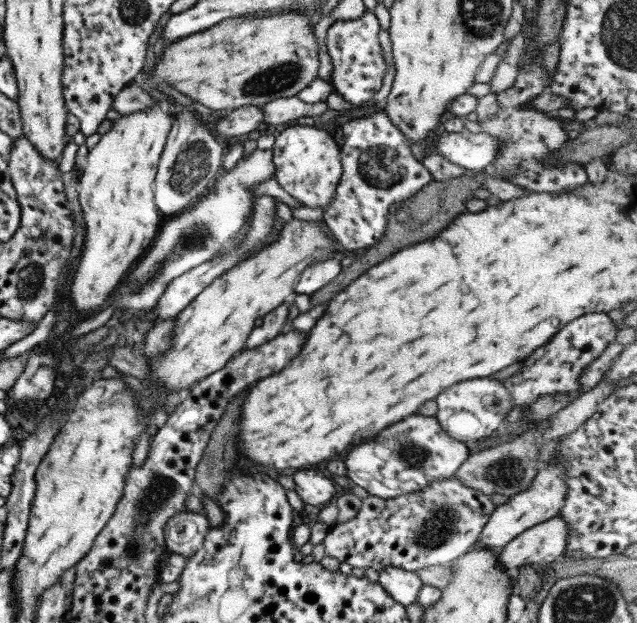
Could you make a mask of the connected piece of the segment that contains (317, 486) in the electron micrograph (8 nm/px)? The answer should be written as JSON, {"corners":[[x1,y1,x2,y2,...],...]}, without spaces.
{"corners":[[307,469,290,473,293,479,293,491,299,495,304,505,325,505,336,498,334,482,321,472]]}

